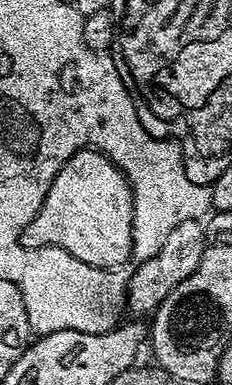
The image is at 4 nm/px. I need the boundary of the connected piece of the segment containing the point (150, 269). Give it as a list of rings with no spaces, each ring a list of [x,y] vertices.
[[[191,218],[190,220],[182,220],[182,224],[178,224],[174,228],[174,232],[170,232],[166,236],[166,240],[162,244],[162,248],[158,248],[158,252],[154,256],[150,256],[144,262],[139,263],[135,267],[132,278],[126,282],[126,310],[132,316],[151,316],[155,314],[156,309],[162,304],[162,300],[166,300],[166,296],[170,296],[170,292],[174,292],[174,288],[178,288],[178,284],[182,284],[182,280],[186,280],[186,276],[190,276],[190,272],[194,272],[194,268],[198,268],[198,264],[204,255],[206,245],[206,226],[200,218]]]

